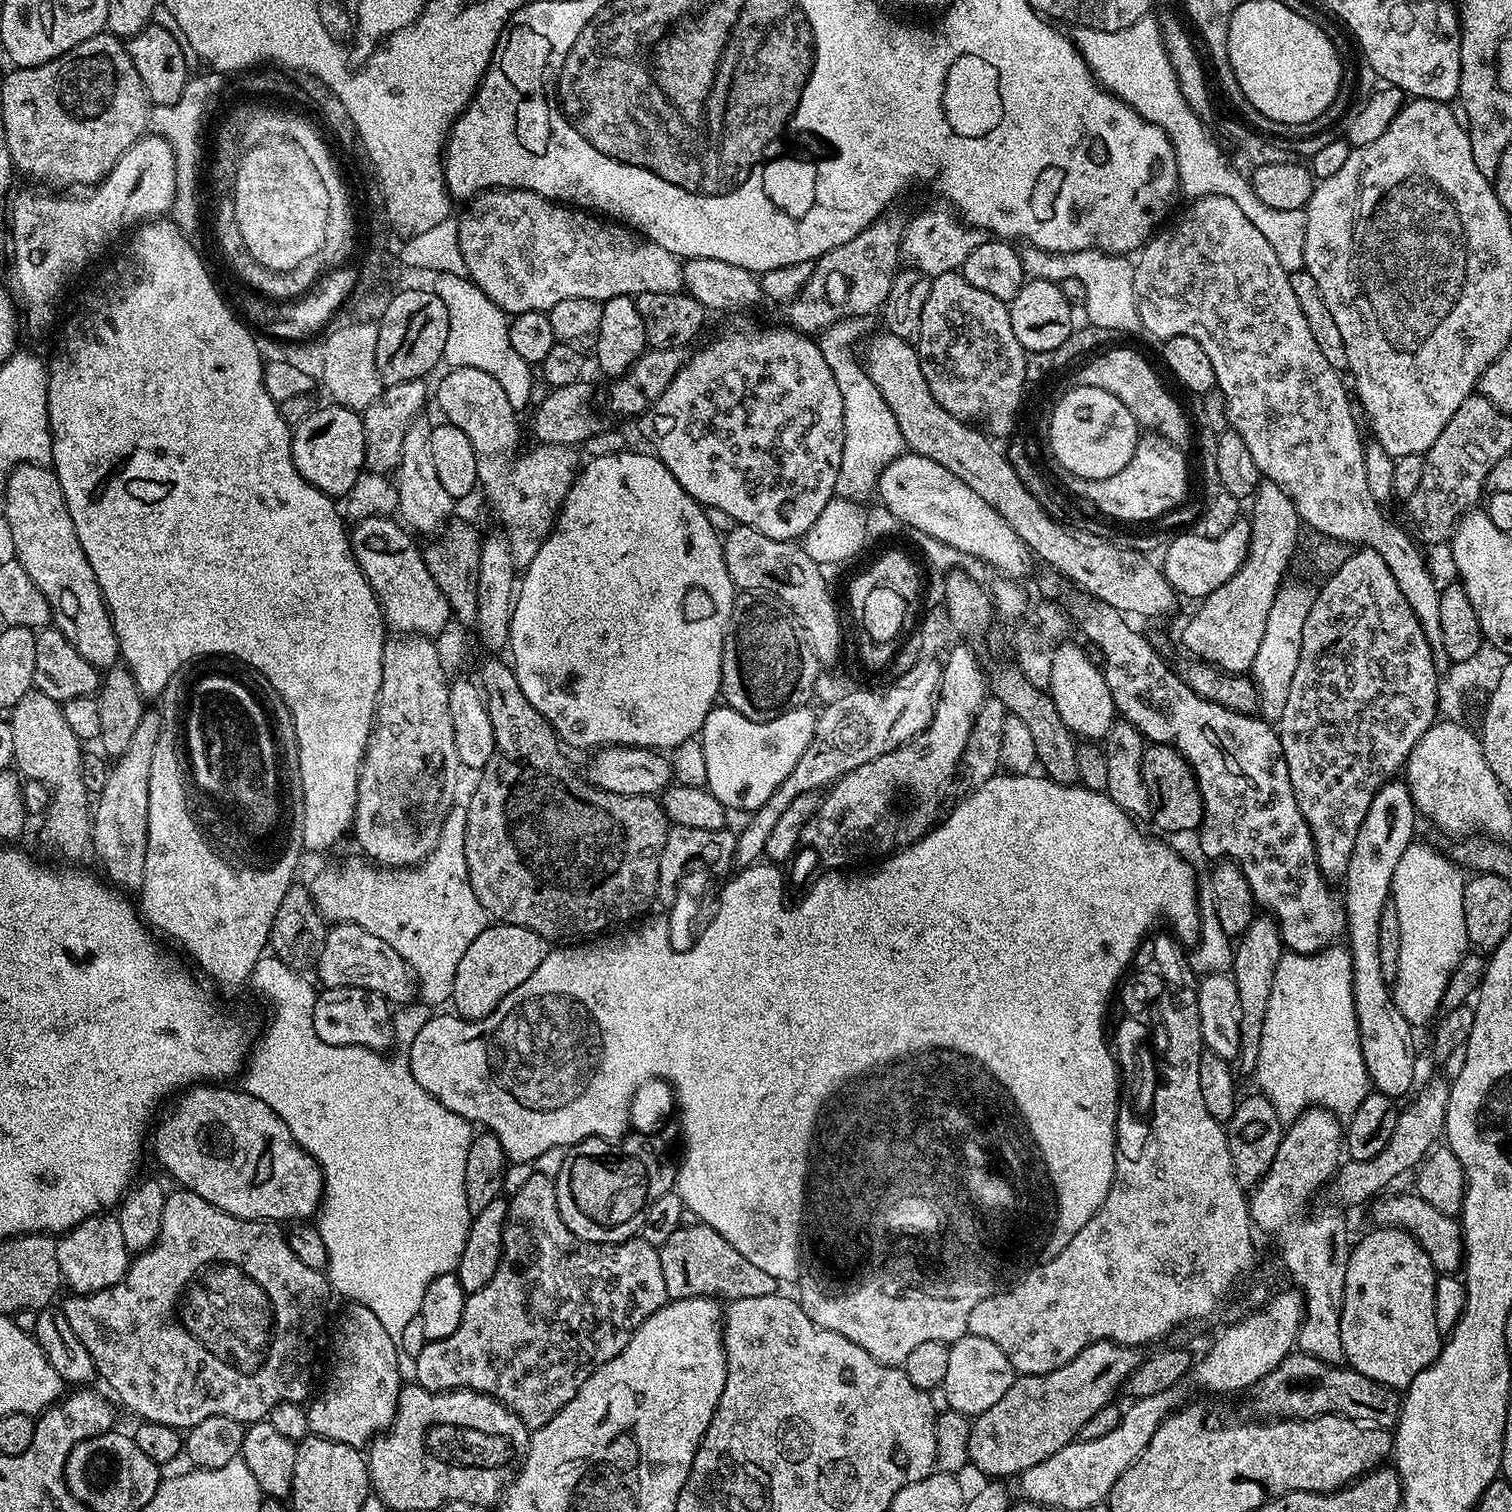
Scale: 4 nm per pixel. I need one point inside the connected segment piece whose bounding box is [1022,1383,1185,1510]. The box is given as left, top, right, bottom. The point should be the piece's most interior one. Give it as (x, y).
(1082, 1474)

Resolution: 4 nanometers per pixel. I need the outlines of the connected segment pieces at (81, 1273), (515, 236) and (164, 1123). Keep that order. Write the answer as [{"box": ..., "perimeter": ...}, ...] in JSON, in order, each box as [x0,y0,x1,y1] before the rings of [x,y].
[{"box":[56,1214,130,1296],"perimeter":[[[97,1214],[88,1216],[80,1224],[75,1224],[56,1240],[56,1257],[63,1283],[72,1287],[78,1296],[89,1296],[91,1292],[101,1292],[114,1286],[128,1273],[130,1253],[126,1238],[122,1238],[122,1226],[115,1215]]]},{"box":[457,188,684,314],"perimeter":[[[525,188],[485,190],[471,197],[467,204],[468,209],[457,219],[458,246],[465,260],[467,279],[472,279],[471,283],[481,288],[486,298],[506,314],[548,313],[562,302],[562,298],[590,298],[603,302],[615,296],[635,298],[642,292],[681,291],[684,283],[681,261],[662,246],[633,234],[619,223],[548,200]]]},{"box":[150,1086,324,1222],"perimeter":[[[192,1086],[175,1097],[176,1109],[159,1117],[160,1125],[158,1120],[156,1133],[154,1128],[150,1136],[157,1162],[180,1183],[177,1185],[181,1189],[206,1198],[206,1202],[231,1216],[269,1222],[304,1222],[315,1217],[324,1199],[324,1174],[316,1159],[296,1141],[286,1122],[266,1102],[228,1087],[232,1086]]]}]

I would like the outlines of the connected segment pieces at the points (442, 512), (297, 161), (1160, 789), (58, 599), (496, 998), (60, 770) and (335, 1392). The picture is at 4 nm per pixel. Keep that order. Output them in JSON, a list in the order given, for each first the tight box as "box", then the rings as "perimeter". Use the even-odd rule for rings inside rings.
[{"box":[394,418,454,533],"perimeter":[[[423,418],[412,421],[406,430],[406,438],[402,438],[400,465],[396,467],[394,473],[394,483],[398,494],[396,503],[398,516],[413,533],[432,532],[436,527],[439,529],[453,515],[451,514],[454,507],[453,498],[450,494],[446,494],[446,490],[442,490],[442,482],[438,482],[438,474],[434,471],[434,461],[430,458],[430,434],[433,427],[433,421],[423,420]]]},{"box":[235,139,328,273],"perimeter":[[[280,139],[247,149],[240,165],[243,171],[240,171],[239,203],[235,207],[242,241],[259,267],[280,273],[296,270],[304,259],[310,259],[322,248],[327,237],[324,208],[328,208],[328,196],[324,196],[324,188],[320,188],[320,180],[316,180],[316,172],[312,172],[312,161],[295,142]]]},{"box":[1142,744,1204,833],"perimeter":[[[1152,744],[1145,747],[1142,774],[1144,775],[1146,790],[1148,791],[1148,803],[1155,806],[1154,816],[1156,812],[1157,826],[1164,832],[1195,833],[1204,820],[1204,803],[1202,802],[1202,794],[1200,793],[1196,776],[1192,773],[1192,767],[1186,762],[1186,758],[1182,758],[1182,754],[1178,754],[1178,750],[1174,750],[1170,746]]]},{"box":[2,464,120,670],"perimeter":[[[19,464],[8,475],[8,485],[2,489],[4,496],[4,516],[8,519],[8,532],[12,535],[12,544],[16,547],[15,559],[30,574],[30,578],[42,590],[46,602],[52,607],[51,623],[90,662],[97,670],[117,667],[120,655],[120,643],[116,641],[116,631],[112,625],[112,615],[104,601],[102,590],[98,586],[98,578],[94,578],[94,570],[82,550],[82,542],[78,542],[78,534],[74,530],[74,518],[70,518],[70,510],[66,506],[66,498],[62,494],[62,486],[58,482],[55,471],[43,464]]]},{"box":[450,922,549,1020],"perimeter":[[[499,922],[486,927],[470,943],[454,974],[450,1004],[456,1007],[453,1008],[455,1015],[461,1020],[480,1020],[489,1016],[508,992],[522,986],[522,982],[538,970],[549,950],[549,941],[529,928]]]},{"box":[10,690,82,786],"perimeter":[[[31,690],[11,709],[10,723],[14,730],[14,764],[21,777],[37,780],[49,786],[64,784],[67,780],[75,781],[79,777],[82,767],[82,741],[76,737],[74,730],[70,730],[70,722],[66,722],[61,701]]]},{"box":[307,1302,404,1449],"perimeter":[[[350,1302],[344,1307],[346,1308],[341,1312],[334,1328],[332,1366],[326,1384],[320,1398],[314,1398],[307,1409],[308,1428],[313,1435],[361,1449],[375,1436],[391,1427],[396,1418],[397,1402],[400,1400],[404,1381],[400,1374],[400,1351],[397,1341],[390,1338],[390,1334],[383,1329],[378,1316],[364,1304]]]}]

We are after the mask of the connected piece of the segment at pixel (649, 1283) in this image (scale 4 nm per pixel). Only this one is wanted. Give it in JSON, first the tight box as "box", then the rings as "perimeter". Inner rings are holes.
{"box":[414,1171,668,1430],"perimeter":[[[533,1171],[532,1176],[518,1186],[518,1190],[511,1193],[508,1200],[508,1213],[504,1223],[504,1233],[502,1234],[502,1258],[498,1262],[498,1270],[494,1270],[494,1278],[482,1286],[482,1290],[471,1293],[465,1299],[464,1309],[462,1310],[462,1322],[458,1322],[458,1330],[450,1334],[450,1338],[441,1340],[429,1340],[424,1345],[422,1354],[414,1357],[416,1364],[415,1383],[421,1388],[431,1392],[455,1392],[457,1390],[467,1390],[469,1392],[480,1392],[484,1396],[492,1396],[498,1403],[505,1404],[510,1411],[522,1421],[529,1430],[535,1430],[544,1425],[549,1418],[610,1358],[622,1354],[626,1342],[635,1334],[636,1328],[646,1322],[659,1308],[664,1307],[668,1295],[666,1294],[666,1282],[662,1282],[662,1262],[660,1253],[654,1246],[650,1246],[645,1240],[633,1238],[623,1240],[621,1244],[595,1244],[586,1242],[568,1229],[566,1222],[562,1222],[562,1214],[558,1210],[558,1198],[556,1197],[556,1181],[542,1173]]]}

